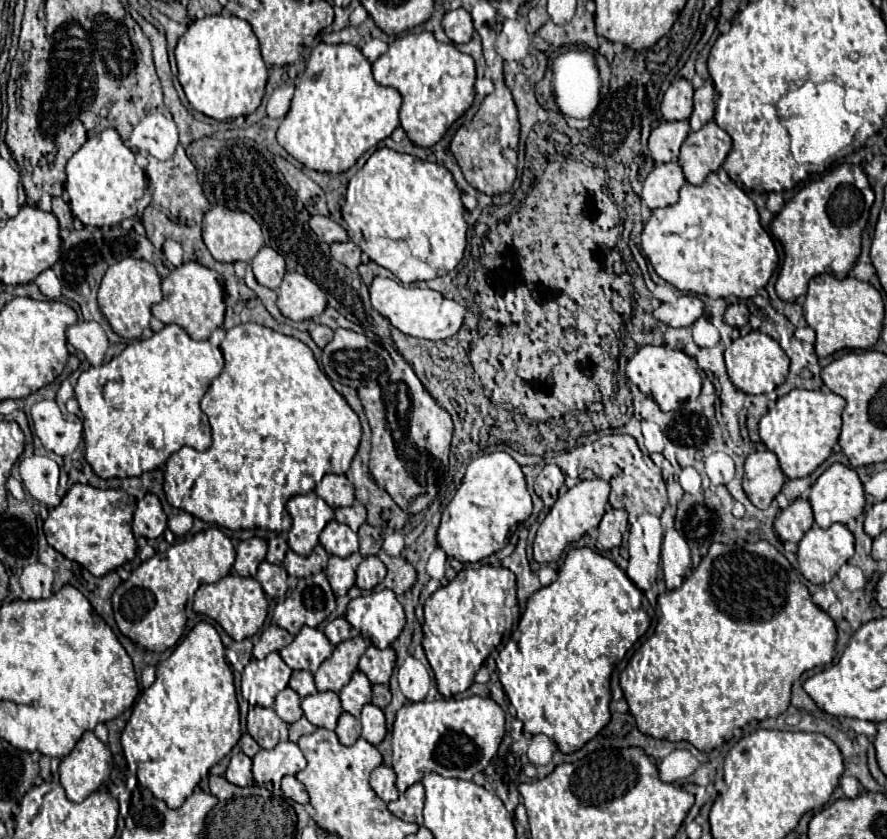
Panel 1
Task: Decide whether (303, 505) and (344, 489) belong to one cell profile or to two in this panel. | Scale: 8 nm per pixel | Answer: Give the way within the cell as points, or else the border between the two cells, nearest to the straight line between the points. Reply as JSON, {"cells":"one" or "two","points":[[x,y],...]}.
{"cells":"two","points":[[314,491],[319,498],[323,498],[334,509]]}

